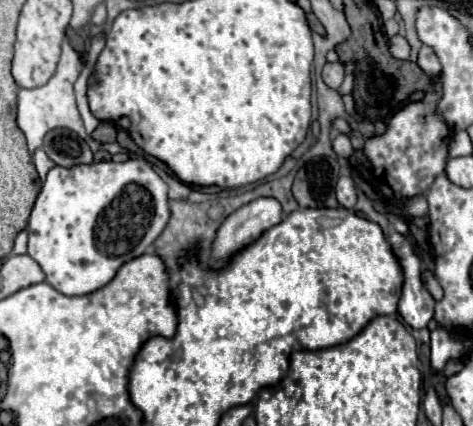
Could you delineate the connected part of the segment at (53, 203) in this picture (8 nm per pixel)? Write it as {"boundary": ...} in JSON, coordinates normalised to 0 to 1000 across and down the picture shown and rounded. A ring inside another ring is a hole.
{"boundary":[[[285,371],[285,376],[268,376],[268,380],[197,380],[197,385],[175,385],[175,390],[150,390],[150,394],[133,394],[133,390],[112,390],[104,404],[99,404],[99,418],[91,427],[91,441],[78,460],[78,474],[66,493],[66,512],[61,512],[61,601],[87,624],[87,634],[95,638],[99,648],[99,662],[125,681],[129,690],[142,690],[142,695],[163,695],[163,690],[192,690],[209,676],[218,676],[226,662],[235,662],[235,653],[247,643],[247,634],[290,606],[290,601],[302,601],[307,592],[315,592],[319,573],[328,568],[328,559],[345,545],[345,535],[353,531],[353,516],[357,516],[357,479],[353,479],[353,432],[332,413],[332,404],[319,394],[319,385],[311,376],[298,376],[298,371]]]}

